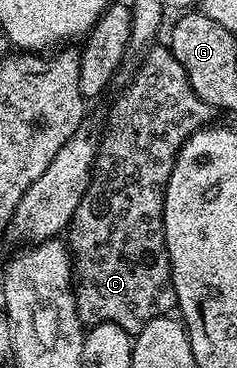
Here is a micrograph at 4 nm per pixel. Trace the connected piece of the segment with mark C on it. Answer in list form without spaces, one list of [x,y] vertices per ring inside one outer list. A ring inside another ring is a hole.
[[[168,46],[157,47],[150,47],[140,57],[140,60],[142,60],[141,65],[137,68],[137,73],[130,78],[129,85],[114,98],[113,105],[109,108],[109,117],[106,118],[105,124],[103,123],[101,146],[97,150],[97,162],[93,166],[93,180],[89,183],[89,188],[86,190],[84,198],[79,202],[79,206],[75,210],[75,214],[72,220],[70,220],[67,229],[67,237],[69,236],[67,247],[73,261],[73,275],[75,277],[77,313],[79,314],[82,325],[114,324],[115,326],[123,326],[123,330],[127,330],[130,334],[140,332],[143,326],[147,326],[147,322],[151,322],[160,316],[170,315],[174,311],[177,299],[175,298],[175,290],[173,289],[171,262],[167,254],[165,231],[163,230],[165,191],[167,190],[167,182],[171,178],[171,170],[177,161],[179,150],[185,145],[187,138],[191,138],[201,128],[206,127],[212,121],[209,119],[215,116],[214,109],[210,108],[207,102],[203,102],[203,98],[199,98],[199,94],[195,94],[195,90],[191,90],[191,84],[187,82],[187,74],[183,70],[183,66],[179,66],[179,62],[172,50]]]

